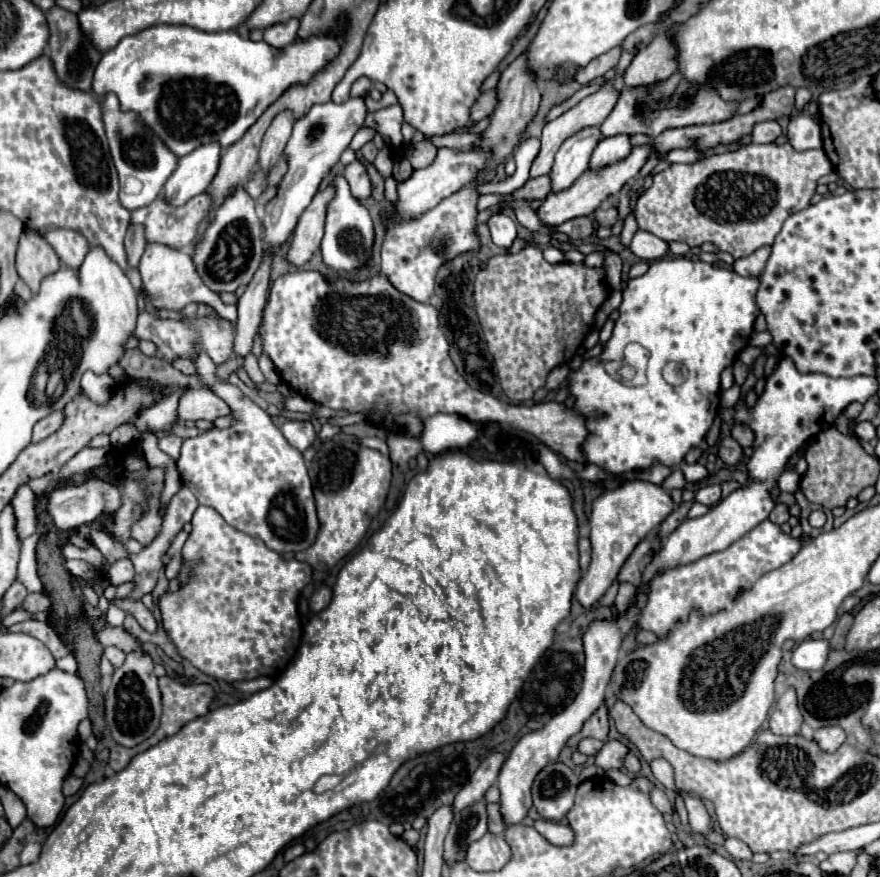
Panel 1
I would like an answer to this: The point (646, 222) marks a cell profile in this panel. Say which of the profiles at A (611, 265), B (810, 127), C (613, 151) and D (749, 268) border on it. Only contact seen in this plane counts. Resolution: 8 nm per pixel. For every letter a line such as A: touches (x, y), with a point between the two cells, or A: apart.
A: apart
B: touches (802, 150)
C: apart
D: touches (753, 251)

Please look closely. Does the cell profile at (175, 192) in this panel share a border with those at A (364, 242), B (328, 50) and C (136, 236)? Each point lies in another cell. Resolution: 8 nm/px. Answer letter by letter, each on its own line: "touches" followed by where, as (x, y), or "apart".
A: apart
B: touches (200, 146)
C: apart

